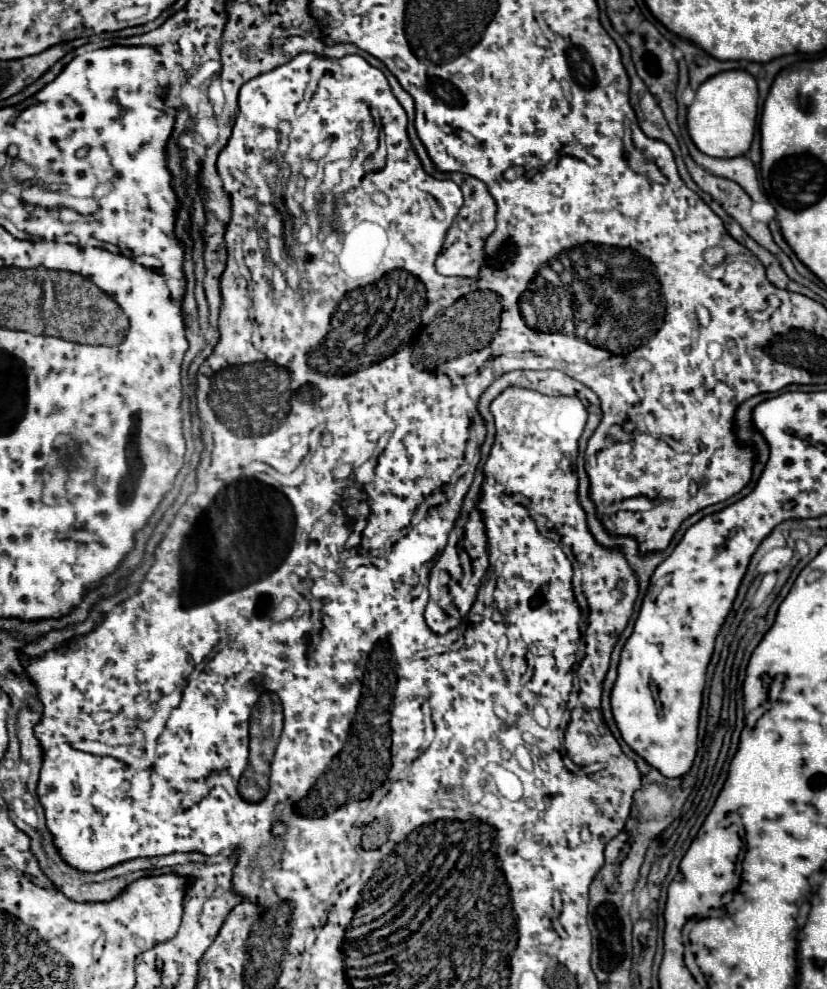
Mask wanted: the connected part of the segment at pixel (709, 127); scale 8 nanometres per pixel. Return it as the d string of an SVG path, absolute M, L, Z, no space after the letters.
M723 71L709 77L695 95L695 103L691 103L687 113L687 129L693 143L705 155L727 159L745 155L751 147L755 121L757 121L757 83L755 79L743 71Z

